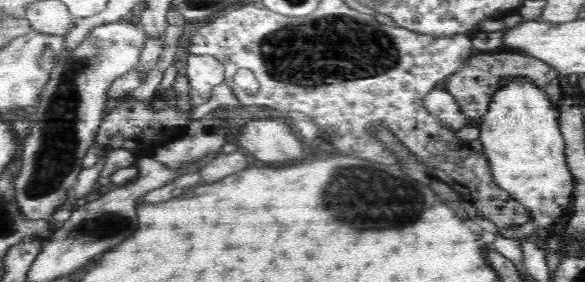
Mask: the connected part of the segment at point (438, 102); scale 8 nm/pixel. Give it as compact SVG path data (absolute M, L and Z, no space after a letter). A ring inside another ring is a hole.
M441 86L429 91L423 99L428 113L448 129L462 129L471 122L461 114L456 100Z

